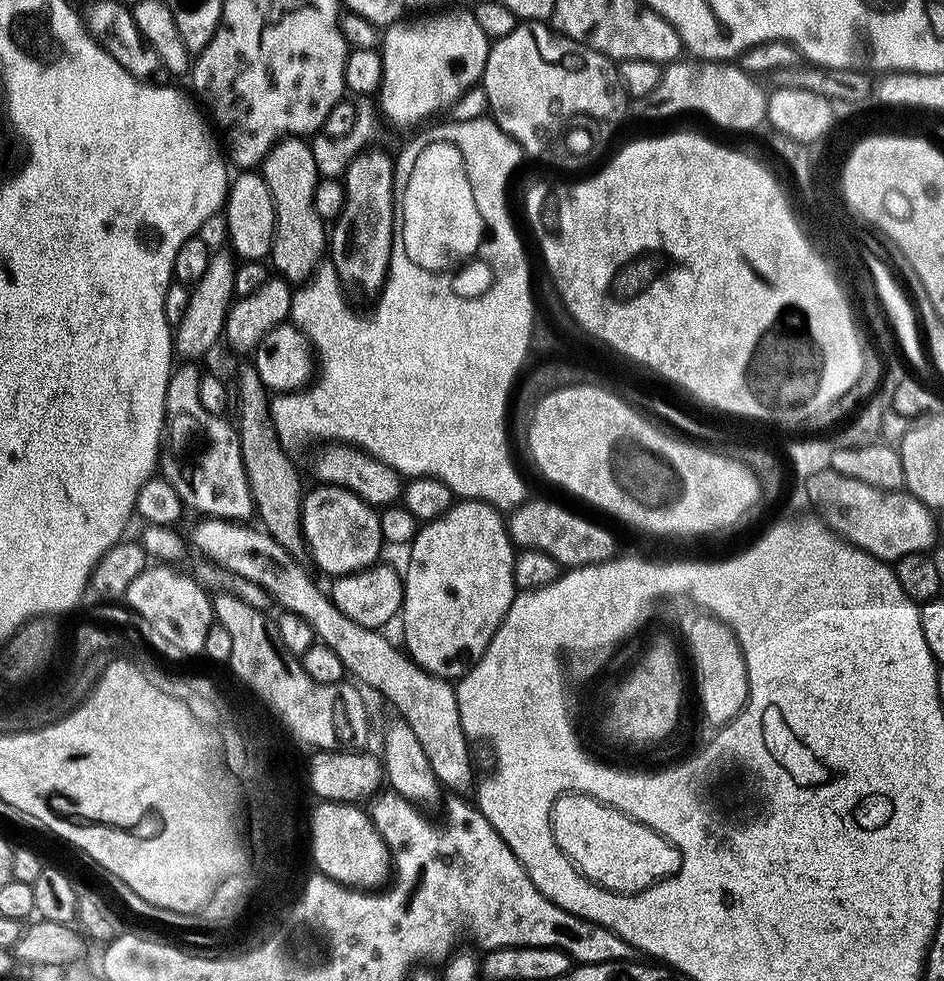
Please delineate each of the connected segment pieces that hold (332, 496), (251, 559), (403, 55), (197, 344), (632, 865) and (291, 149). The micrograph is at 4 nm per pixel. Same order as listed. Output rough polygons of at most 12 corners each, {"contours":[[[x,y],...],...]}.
{"contours":[[[334,484],[303,493],[307,555],[328,575],[371,568],[380,513]],[[205,517],[191,545],[310,622],[397,708],[449,793],[473,791],[455,687],[346,617],[263,529]],[[475,11],[383,29],[378,112],[415,129],[483,81]],[[217,251],[186,297],[174,352],[199,361],[221,343],[236,264]],[[612,800],[553,801],[574,874],[633,899],[684,873],[684,852]],[[280,140],[262,165],[276,215],[271,267],[303,285],[325,259],[344,181],[311,143]]]}

